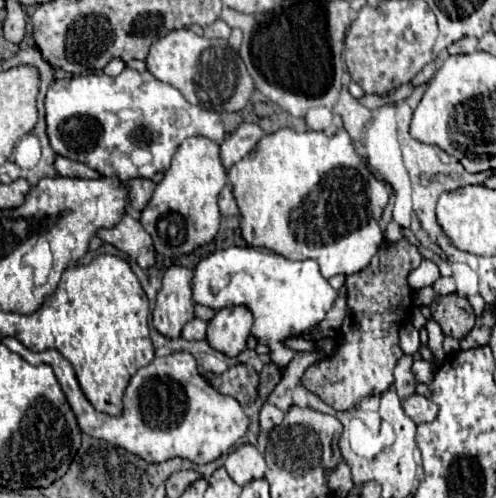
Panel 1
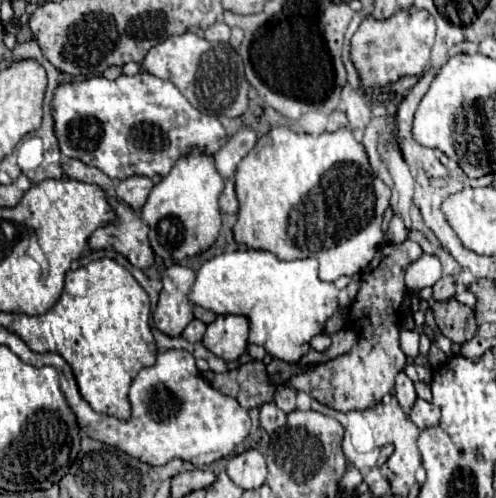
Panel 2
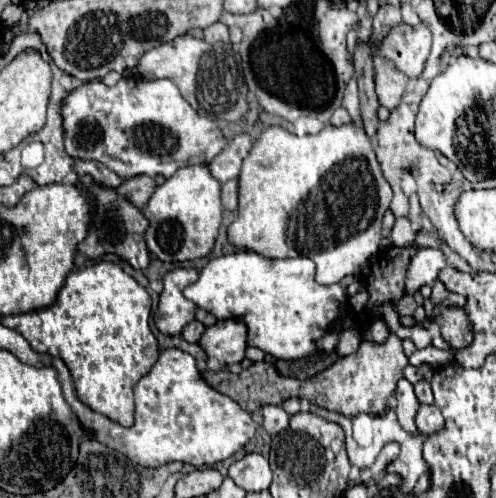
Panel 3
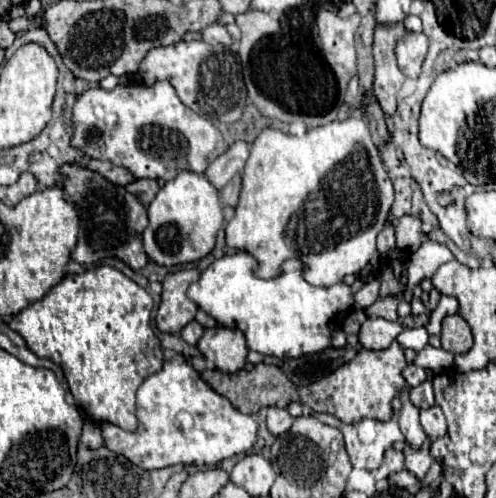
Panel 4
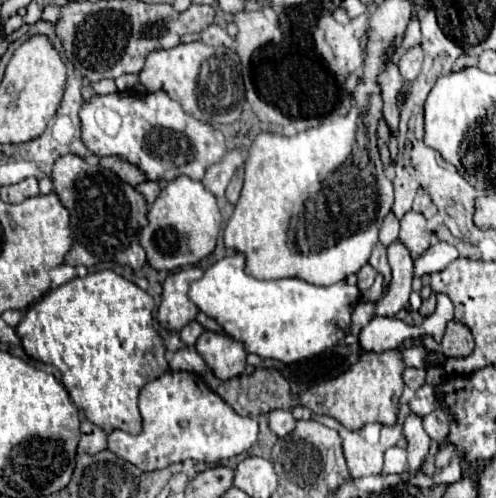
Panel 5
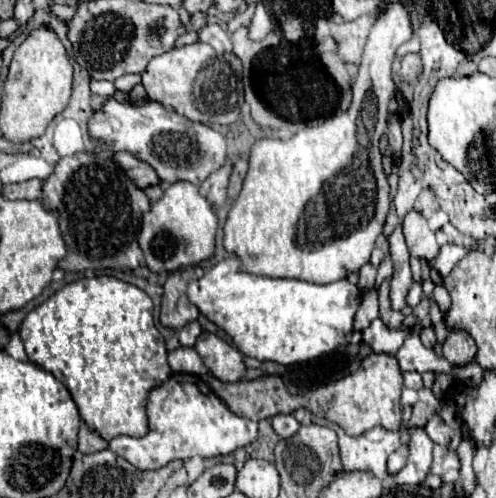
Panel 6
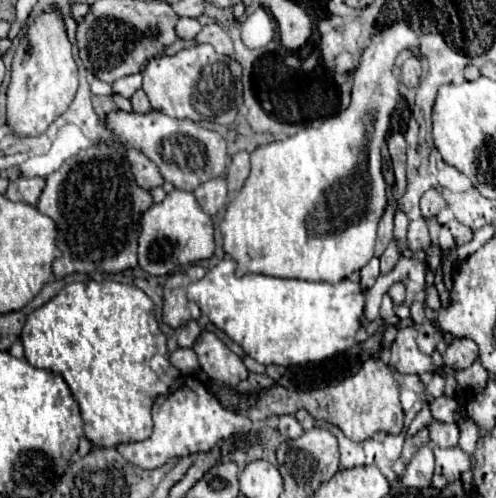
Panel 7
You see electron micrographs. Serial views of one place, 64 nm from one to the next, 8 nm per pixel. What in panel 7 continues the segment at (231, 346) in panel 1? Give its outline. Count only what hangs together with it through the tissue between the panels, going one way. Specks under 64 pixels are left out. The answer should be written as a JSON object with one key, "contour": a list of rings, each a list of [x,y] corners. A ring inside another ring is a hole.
{"contour":[[[204,330],[196,344],[194,352],[198,354],[202,370],[214,380],[224,386],[236,388],[242,380],[246,380],[248,370],[242,364],[242,358],[236,356],[216,334]]]}

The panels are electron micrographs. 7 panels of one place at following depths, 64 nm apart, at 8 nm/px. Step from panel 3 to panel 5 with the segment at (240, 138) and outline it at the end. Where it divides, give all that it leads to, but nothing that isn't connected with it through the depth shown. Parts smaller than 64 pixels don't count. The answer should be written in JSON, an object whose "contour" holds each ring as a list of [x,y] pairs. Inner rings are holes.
{"contour":[[[234,148],[230,150],[220,162],[212,164],[208,170],[206,170],[206,176],[204,176],[204,186],[216,196],[216,198],[222,198],[224,196],[224,190],[228,186],[228,182],[232,180],[232,176],[236,174],[236,168],[244,166],[246,162],[246,154],[242,148]]]}

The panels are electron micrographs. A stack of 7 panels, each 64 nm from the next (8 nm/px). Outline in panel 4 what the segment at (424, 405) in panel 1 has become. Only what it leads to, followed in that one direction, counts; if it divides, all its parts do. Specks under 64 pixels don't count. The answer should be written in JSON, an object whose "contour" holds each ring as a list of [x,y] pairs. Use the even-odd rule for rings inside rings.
{"contour":[[[430,406],[430,408],[420,410],[420,424],[430,440],[436,440],[446,434],[446,420],[444,420],[444,414],[440,412],[438,406]]]}

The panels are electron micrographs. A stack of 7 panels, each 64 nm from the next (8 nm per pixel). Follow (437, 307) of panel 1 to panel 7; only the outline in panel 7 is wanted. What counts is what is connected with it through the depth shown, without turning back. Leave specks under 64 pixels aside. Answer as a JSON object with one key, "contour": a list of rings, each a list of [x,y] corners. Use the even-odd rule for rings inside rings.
{"contour":[[[456,338],[444,352],[444,364],[456,370],[468,368],[478,358],[478,346],[470,338]]]}

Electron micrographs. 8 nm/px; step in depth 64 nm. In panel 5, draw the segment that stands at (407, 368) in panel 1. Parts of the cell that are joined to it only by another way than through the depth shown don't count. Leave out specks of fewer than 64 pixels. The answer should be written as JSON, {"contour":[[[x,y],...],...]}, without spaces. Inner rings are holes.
{"contour":[[[408,414],[404,420],[404,436],[408,442],[408,464],[410,464],[410,472],[402,472],[400,476],[394,474],[390,476],[392,482],[406,482],[412,474],[416,474],[424,462],[424,456],[428,454],[428,446],[430,446],[430,436],[424,432],[422,428],[422,420],[416,414]]]}

